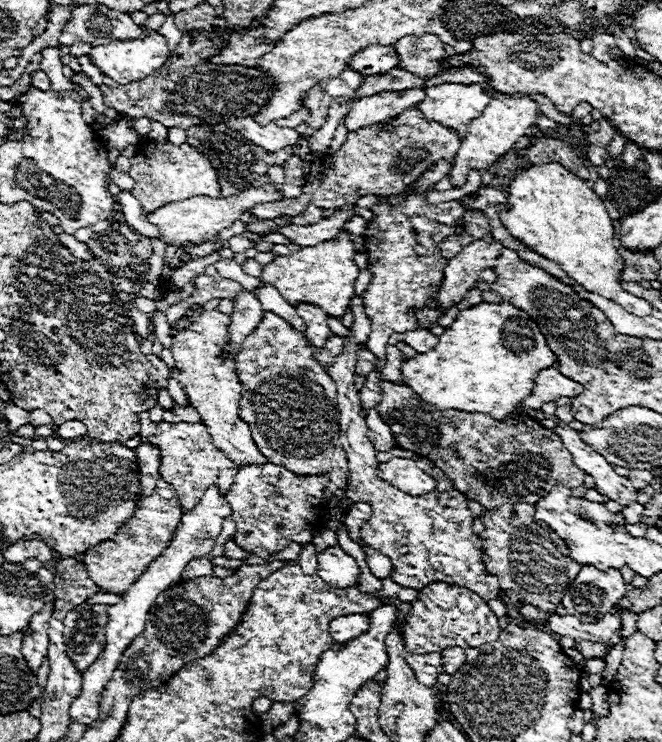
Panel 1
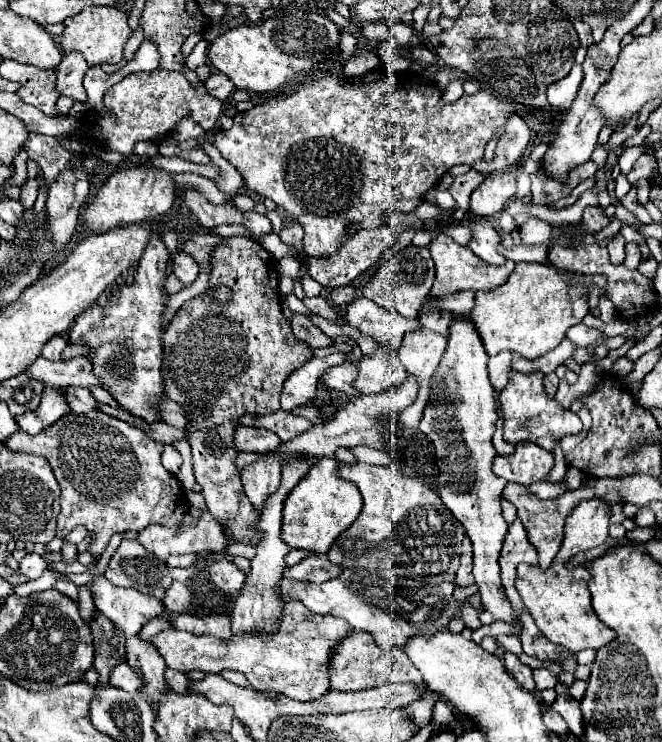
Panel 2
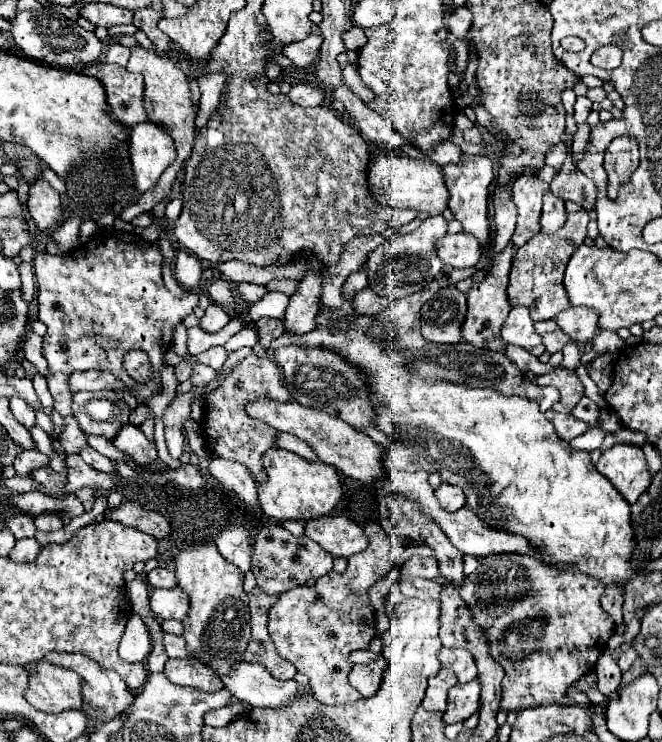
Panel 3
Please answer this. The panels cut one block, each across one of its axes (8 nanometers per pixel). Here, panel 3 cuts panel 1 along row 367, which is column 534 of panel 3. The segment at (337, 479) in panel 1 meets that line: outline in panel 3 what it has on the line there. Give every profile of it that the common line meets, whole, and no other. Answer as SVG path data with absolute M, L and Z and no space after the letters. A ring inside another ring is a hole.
M584 210L578 214L568 214L568 222L558 234L550 238L538 234L516 250L512 260L512 270L510 270L510 284L508 284L510 304L528 306L532 320L552 320L554 316L558 316L562 310L570 306L570 302L566 302L562 276L572 252L580 244L584 244L586 226L588 226L588 214Z

